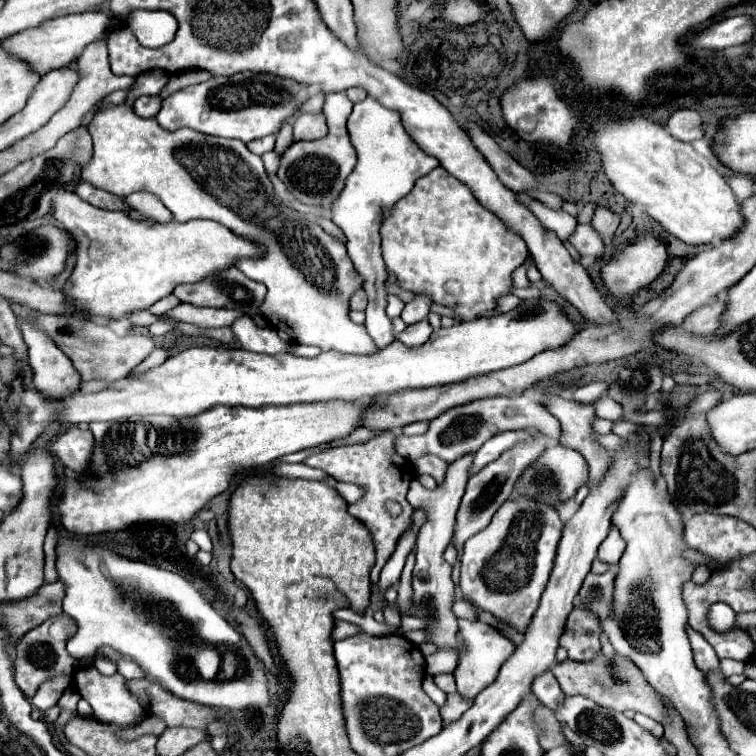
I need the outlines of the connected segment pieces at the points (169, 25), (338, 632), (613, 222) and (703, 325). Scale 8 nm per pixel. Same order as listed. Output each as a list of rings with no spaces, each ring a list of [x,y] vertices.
[[[134,11],[126,23],[144,47],[166,45],[176,35],[176,19],[168,11]]]
[[[336,621],[336,627],[334,627],[334,633],[332,633],[332,639],[334,641],[340,641],[340,639],[346,639],[350,635],[356,635],[360,629],[352,623],[346,623],[346,621]]]
[[[598,207],[590,225],[602,235],[602,239],[608,239],[614,235],[618,223],[620,223],[620,217],[616,213],[612,213],[608,207]]]
[[[718,299],[710,305],[704,305],[696,311],[692,311],[686,319],[684,325],[694,333],[694,335],[712,335],[716,331],[716,327],[720,327],[720,313],[724,311],[724,301]]]

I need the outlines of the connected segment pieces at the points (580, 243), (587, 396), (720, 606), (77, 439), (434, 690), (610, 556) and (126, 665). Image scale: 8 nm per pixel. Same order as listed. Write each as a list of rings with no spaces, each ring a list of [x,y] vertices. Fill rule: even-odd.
[[[578,225],[568,241],[584,259],[600,259],[604,255],[604,243],[590,225]]]
[[[588,383],[588,385],[582,385],[582,387],[576,387],[574,393],[572,393],[572,399],[578,401],[578,403],[596,403],[598,397],[608,389],[606,383]]]
[[[714,603],[710,607],[710,623],[716,631],[730,631],[732,627],[736,627],[734,617],[736,613],[726,603]]]
[[[76,425],[68,427],[58,435],[58,441],[50,445],[50,451],[74,473],[86,473],[94,449],[94,435],[92,431],[82,431]]]
[[[426,675],[426,679],[424,679],[424,691],[426,691],[426,695],[428,695],[436,705],[442,705],[444,699],[446,699],[446,693],[440,691],[440,689],[432,683],[432,677],[430,677],[430,675]]]
[[[612,527],[608,537],[604,539],[604,543],[598,549],[598,559],[608,563],[608,565],[618,565],[624,549],[626,549],[626,543],[624,543],[620,531],[616,527]]]
[[[118,659],[118,661],[114,661],[116,663],[116,667],[118,667],[118,673],[120,675],[124,675],[126,679],[140,679],[140,667],[136,667],[136,663],[132,663],[132,661],[128,661],[128,659]]]

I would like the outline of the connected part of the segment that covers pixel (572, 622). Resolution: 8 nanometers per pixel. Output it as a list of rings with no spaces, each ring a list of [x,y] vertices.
[[[576,605],[560,637],[560,647],[568,651],[568,659],[572,661],[592,661],[600,653],[600,633],[598,619],[586,607]]]

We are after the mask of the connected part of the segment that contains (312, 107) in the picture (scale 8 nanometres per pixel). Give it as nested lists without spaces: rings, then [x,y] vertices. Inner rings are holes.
[[[318,93],[318,95],[314,95],[314,97],[310,97],[306,103],[302,103],[302,109],[298,111],[298,115],[300,113],[320,113],[322,111],[322,105],[324,105],[324,93]]]

